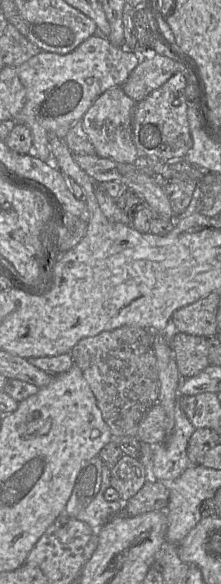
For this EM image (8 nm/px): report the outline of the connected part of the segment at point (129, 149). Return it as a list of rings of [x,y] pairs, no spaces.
[[[112,87],[101,94],[83,115],[85,133],[95,148],[97,156],[120,163],[134,163],[139,151],[133,140],[132,113],[136,102],[121,87]]]

